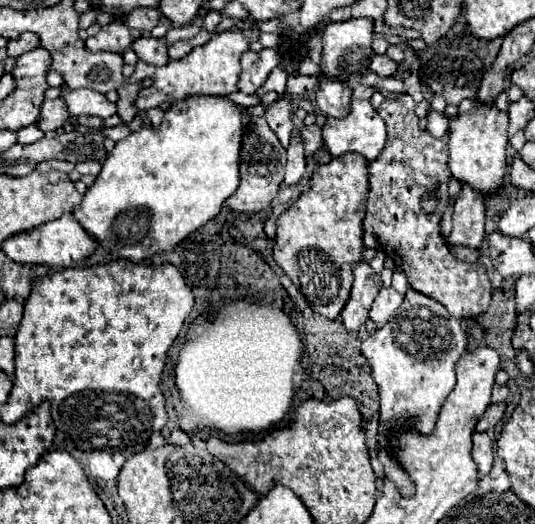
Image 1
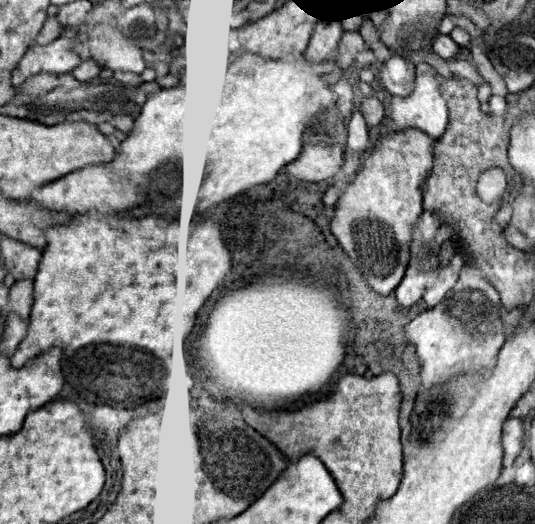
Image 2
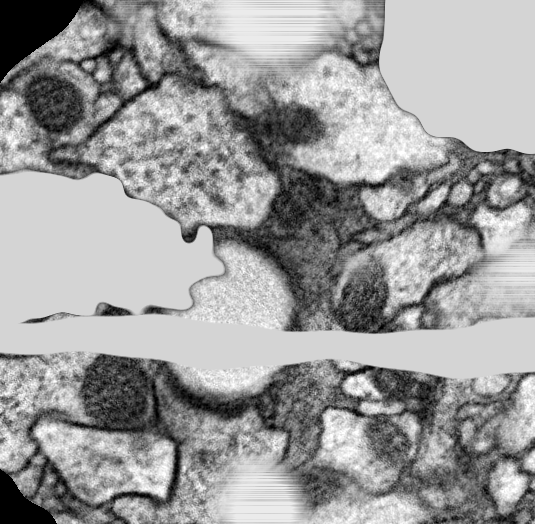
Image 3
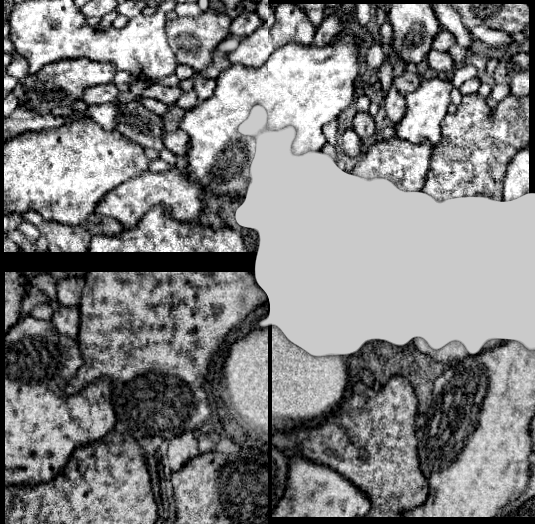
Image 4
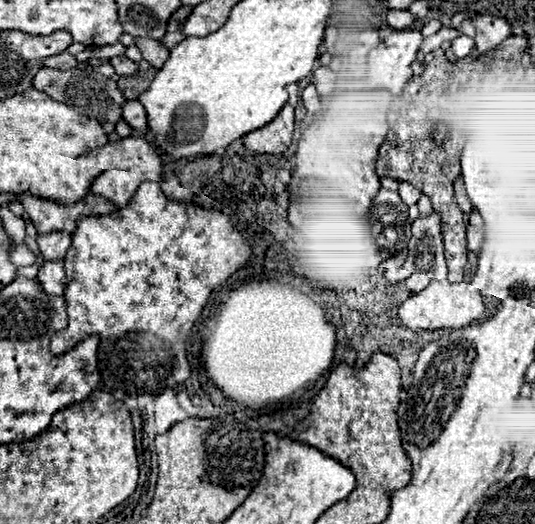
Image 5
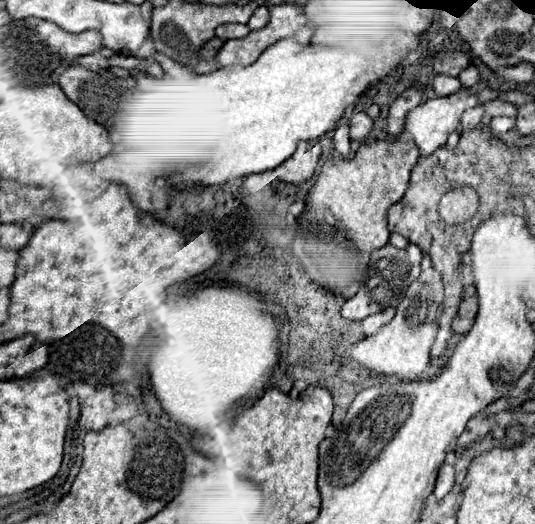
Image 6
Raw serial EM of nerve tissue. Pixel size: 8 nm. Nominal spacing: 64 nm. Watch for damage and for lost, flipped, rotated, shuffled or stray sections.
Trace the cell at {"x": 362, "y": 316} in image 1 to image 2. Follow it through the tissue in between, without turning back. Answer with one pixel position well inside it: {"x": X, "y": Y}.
{"x": 427, "y": 260}

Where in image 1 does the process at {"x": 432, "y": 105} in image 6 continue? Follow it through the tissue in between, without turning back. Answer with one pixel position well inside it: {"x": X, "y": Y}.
{"x": 364, "y": 131}

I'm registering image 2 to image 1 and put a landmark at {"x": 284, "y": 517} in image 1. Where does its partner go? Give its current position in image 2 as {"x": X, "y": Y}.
{"x": 312, "y": 488}

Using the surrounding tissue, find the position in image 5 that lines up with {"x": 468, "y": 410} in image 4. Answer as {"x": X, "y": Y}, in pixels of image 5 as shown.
{"x": 450, "y": 389}

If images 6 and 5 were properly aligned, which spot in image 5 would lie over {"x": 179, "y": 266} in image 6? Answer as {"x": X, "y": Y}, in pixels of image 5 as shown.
{"x": 216, "y": 269}

